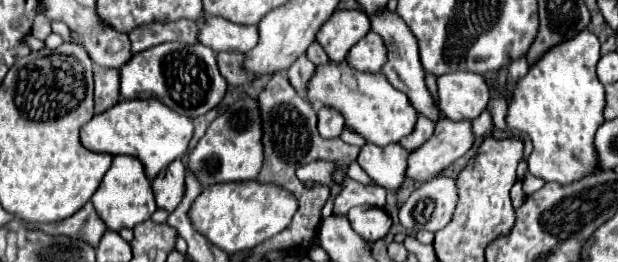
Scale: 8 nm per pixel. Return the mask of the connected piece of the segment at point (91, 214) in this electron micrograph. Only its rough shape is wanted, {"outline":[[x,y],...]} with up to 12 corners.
{"outline":[[90,202],[66,220],[24,224],[98,246],[106,230]]}

